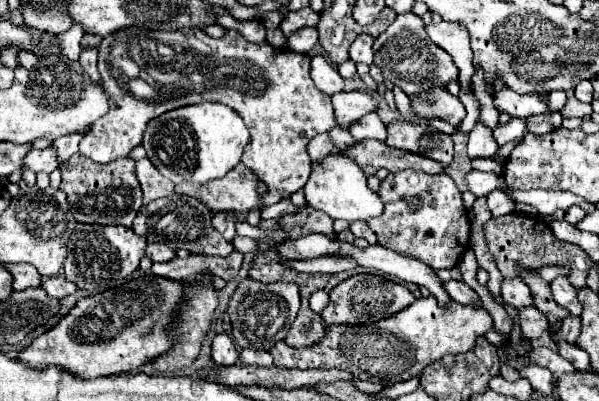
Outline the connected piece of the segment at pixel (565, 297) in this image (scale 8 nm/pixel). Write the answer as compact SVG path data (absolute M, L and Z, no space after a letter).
M557 276L555 280L549 282L551 286L551 294L553 294L553 300L563 306L565 310L569 310L573 316L579 316L581 314L581 304L577 300L577 290L571 288L569 280L565 276Z

